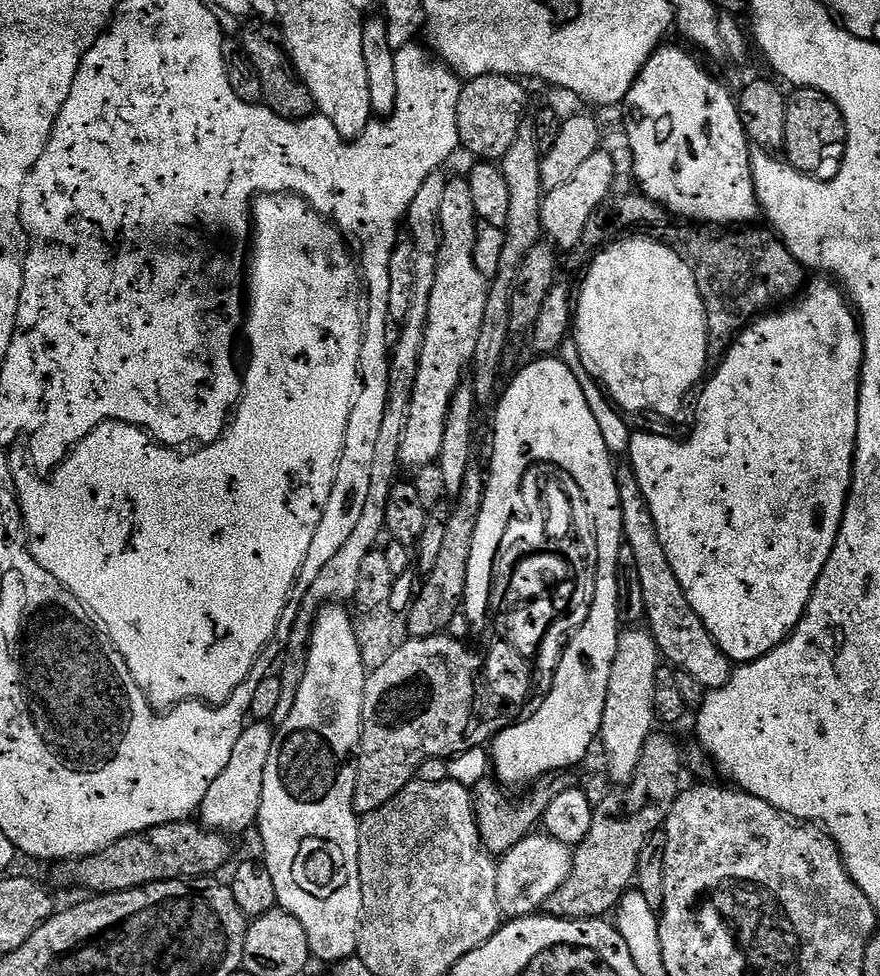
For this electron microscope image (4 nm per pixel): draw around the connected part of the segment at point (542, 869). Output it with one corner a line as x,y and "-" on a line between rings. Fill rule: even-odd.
533,834
518,842
514,850
499,857
496,869
501,917
517,920
519,916
539,913
554,890
558,890
558,886
562,886
562,882
566,882
566,878
572,873
572,853
573,849
569,845
558,842
552,836

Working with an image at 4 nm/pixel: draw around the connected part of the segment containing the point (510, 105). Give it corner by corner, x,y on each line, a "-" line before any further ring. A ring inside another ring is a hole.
474,76
461,87
458,98
458,134
463,151
472,156
480,156
484,162
503,160
506,150
510,150
514,138
518,138
518,130
526,123
524,111
528,108
528,92
519,79
511,76

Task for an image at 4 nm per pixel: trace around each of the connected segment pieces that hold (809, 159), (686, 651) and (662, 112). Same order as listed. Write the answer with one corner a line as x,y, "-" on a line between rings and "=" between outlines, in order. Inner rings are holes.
800,86
793,92
796,93
787,97
783,155
797,172
817,178
831,177
844,159
844,145
848,139
844,115
834,101
818,90
=
620,466
616,470
616,481
618,498
622,502
624,543
630,550
634,550
634,562
638,566
638,578
642,582
647,631
656,639
660,655
669,665
698,678
698,682
702,682
706,690
726,686
734,665
726,654
722,654
710,630
706,630
702,618
694,614
690,602
686,602
686,594
682,594
682,585
674,574
674,566
670,566
670,558
666,558
666,550
662,550
662,538
658,538
658,526
654,526
654,514
646,502
646,494
642,494
642,486
638,486
638,478
631,467
=
661,46
656,49
653,56
648,59
646,66
638,74
630,94
623,102
623,107
628,108
628,148
632,151
632,172
640,183
639,191
648,196
654,202
658,202
663,208
668,209
673,217
685,216
688,222
699,222
704,226
748,226
753,223
755,216
761,215
760,203
754,190
754,178
752,177
752,153
750,141
744,133
742,118
738,107
738,100
732,96
687,52
689,49
668,48

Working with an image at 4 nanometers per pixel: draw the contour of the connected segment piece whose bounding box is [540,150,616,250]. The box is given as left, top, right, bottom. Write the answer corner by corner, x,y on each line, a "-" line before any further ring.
601,150
595,152
590,158
586,158
586,162
582,162
582,167
576,171
574,178
570,178
570,182
551,189
545,195
540,215
542,229
547,239
557,249
571,250
580,243
582,234
586,230
586,222
590,222
590,214
594,214
596,207
607,200
613,191
612,175
616,172
616,164
606,152

